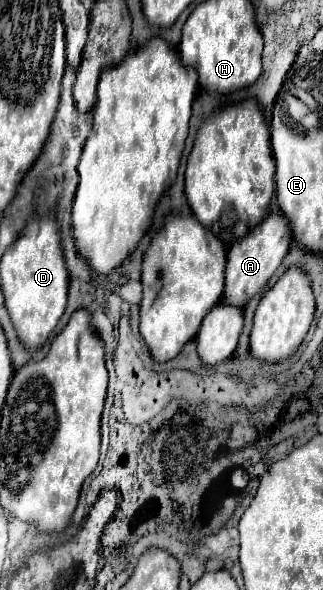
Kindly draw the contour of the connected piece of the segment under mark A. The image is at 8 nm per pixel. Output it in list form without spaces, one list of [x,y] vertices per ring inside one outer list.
[[[268,215],[248,237],[236,241],[228,251],[226,263],[226,287],[224,301],[234,307],[244,307],[256,293],[260,293],[276,269],[282,265],[292,241],[292,231],[282,215]]]

